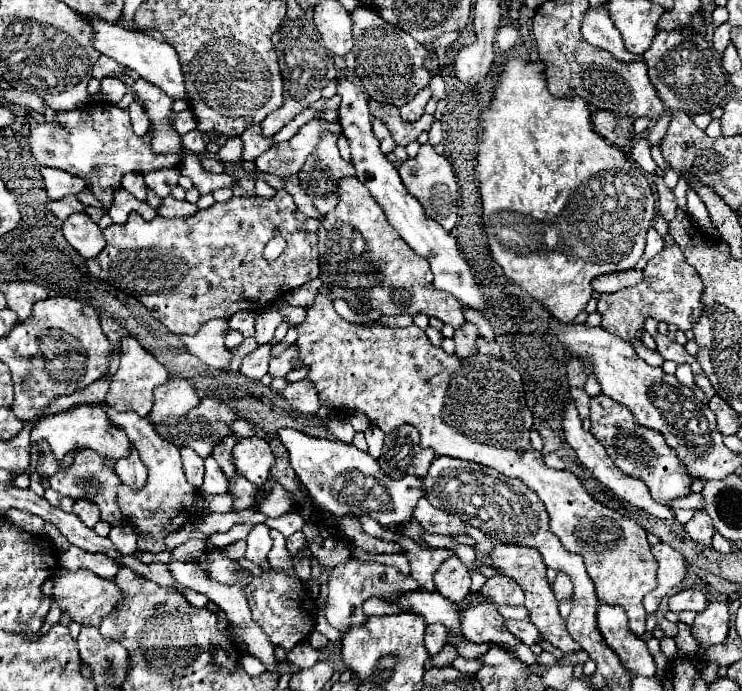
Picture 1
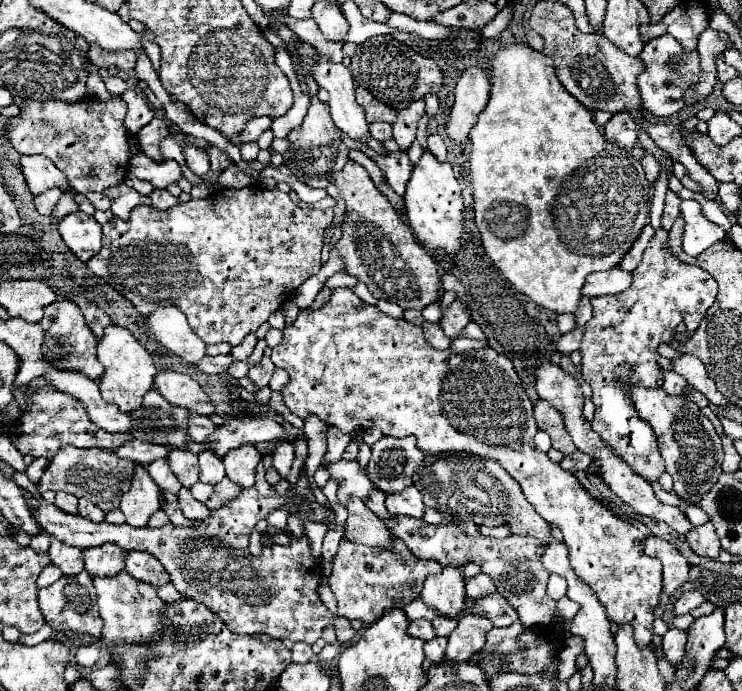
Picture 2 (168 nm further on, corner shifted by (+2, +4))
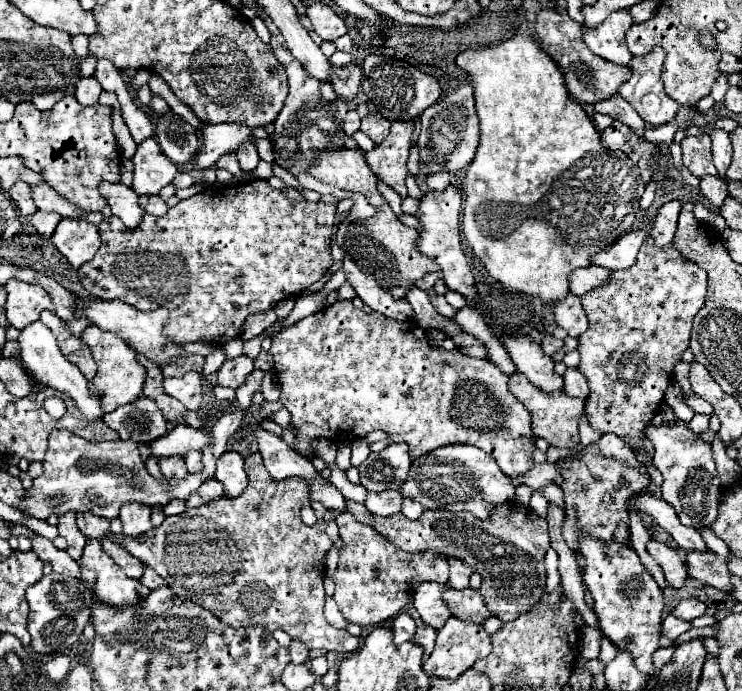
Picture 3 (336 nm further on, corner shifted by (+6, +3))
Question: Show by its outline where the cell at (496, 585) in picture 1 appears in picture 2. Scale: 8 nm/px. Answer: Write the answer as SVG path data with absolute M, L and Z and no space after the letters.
M480 573L472 579L466 579L466 595L472 597L472 599L480 599L480 597L490 595L494 591L496 591L494 581L490 581L490 577L484 575L484 573Z

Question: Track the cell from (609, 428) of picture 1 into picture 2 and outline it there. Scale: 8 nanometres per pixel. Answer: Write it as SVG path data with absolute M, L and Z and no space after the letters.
M658 229L644 251L642 263L632 271L634 279L626 291L590 299L594 315L584 325L584 339L580 345L582 377L592 387L592 401L596 405L590 425L602 435L608 447L632 467L632 471L648 481L654 481L664 473L664 461L654 431L638 417L626 387L632 384L662 387L664 373L658 365L658 345L670 343L680 323L684 325L684 333L692 337L718 293L718 285L710 273L678 261L664 249L666 239L668 233Z

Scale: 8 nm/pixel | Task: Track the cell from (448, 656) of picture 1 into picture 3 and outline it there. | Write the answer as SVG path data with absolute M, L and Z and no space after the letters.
M420 626L418 634L414 634L412 642L418 644L418 646L422 646L424 652L430 654L434 650L434 644L436 644L436 630L430 628L430 626Z

